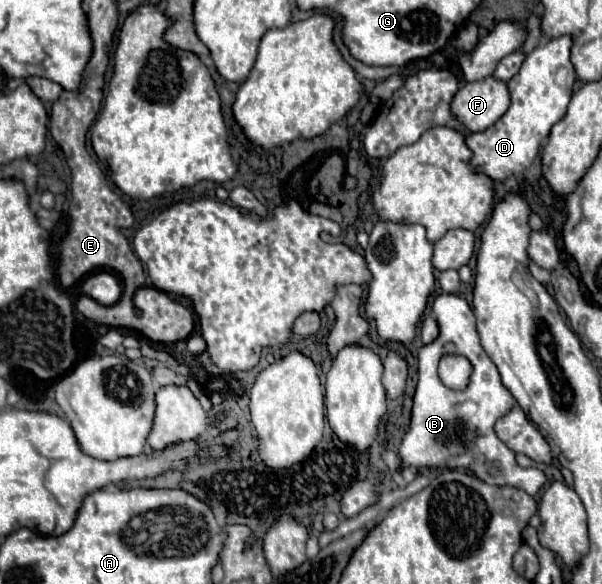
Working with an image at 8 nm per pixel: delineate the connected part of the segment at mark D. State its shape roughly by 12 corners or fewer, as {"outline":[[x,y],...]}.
{"outline":[[564,35],[526,55],[508,111],[466,137],[496,183],[532,165],[576,73]]}

